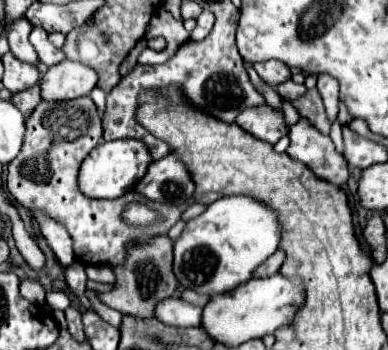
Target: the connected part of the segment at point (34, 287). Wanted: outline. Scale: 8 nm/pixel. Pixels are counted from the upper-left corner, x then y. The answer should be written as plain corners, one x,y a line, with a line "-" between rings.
24,279
24,281
20,283
20,293
22,293
24,299
32,301
34,305
42,305
42,299
44,299
44,295
46,295
44,287
42,287
38,281
32,281
32,279

